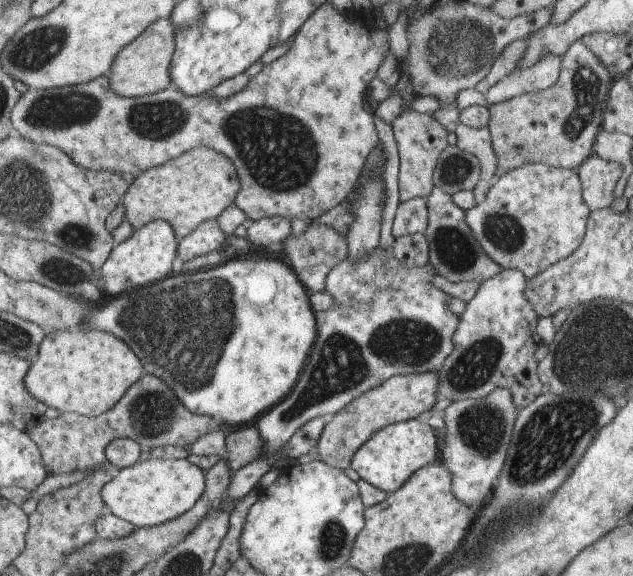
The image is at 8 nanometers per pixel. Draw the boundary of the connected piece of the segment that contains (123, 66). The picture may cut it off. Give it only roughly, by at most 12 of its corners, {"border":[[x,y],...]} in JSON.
{"border":[[157,20],[113,62],[113,92],[139,98],[173,82],[177,28]]}

